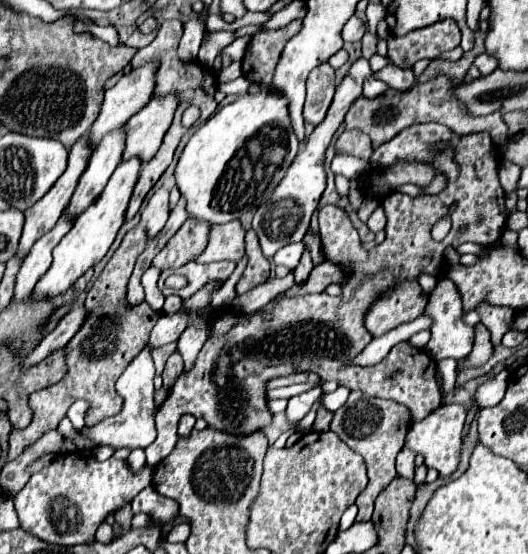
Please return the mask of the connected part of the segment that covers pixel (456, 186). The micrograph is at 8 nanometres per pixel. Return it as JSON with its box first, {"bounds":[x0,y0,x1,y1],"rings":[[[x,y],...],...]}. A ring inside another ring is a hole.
{"bounds":[145,125,508,466],"rings":[[[444,125],[408,127],[390,143],[374,149],[370,157],[372,167],[388,167],[396,161],[428,163],[446,177],[446,189],[438,195],[422,195],[420,198],[402,193],[387,196],[382,201],[388,217],[386,239],[372,251],[360,249],[358,233],[342,209],[334,205],[322,207],[318,225],[324,255],[328,261],[344,263],[352,271],[348,283],[342,285],[342,295],[330,297],[320,293],[284,297],[274,309],[258,315],[244,315],[228,333],[210,337],[200,349],[194,367],[178,377],[168,399],[160,405],[156,413],[158,437],[145,449],[146,463],[155,466],[172,453],[178,441],[177,428],[182,415],[206,419],[210,427],[234,435],[248,435],[268,425],[270,411],[266,409],[264,385],[268,379],[284,377],[294,371],[316,371],[324,381],[338,379],[340,385],[360,389],[370,397],[394,399],[412,411],[412,421],[420,421],[438,409],[440,389],[434,377],[436,363],[426,351],[412,349],[408,343],[398,343],[388,357],[374,367],[350,367],[344,361],[358,355],[372,339],[364,327],[364,313],[370,303],[374,303],[374,297],[380,297],[404,279],[418,279],[420,271],[438,275],[444,261],[442,253],[448,245],[456,247],[464,241],[490,245],[502,237],[508,213],[504,207],[506,193],[498,181],[500,155],[494,153],[494,149],[496,147],[486,133],[462,137]],[[440,141],[444,141],[446,147],[442,151],[432,151]],[[444,215],[452,217],[452,229],[448,237],[438,243],[430,237],[430,229]]]}

